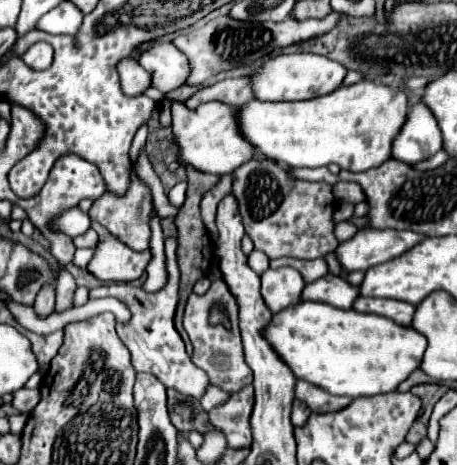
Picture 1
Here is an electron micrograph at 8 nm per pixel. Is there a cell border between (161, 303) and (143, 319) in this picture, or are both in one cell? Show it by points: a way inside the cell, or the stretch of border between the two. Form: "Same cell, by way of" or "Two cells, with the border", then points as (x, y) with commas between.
Same cell, by way of (154, 313)

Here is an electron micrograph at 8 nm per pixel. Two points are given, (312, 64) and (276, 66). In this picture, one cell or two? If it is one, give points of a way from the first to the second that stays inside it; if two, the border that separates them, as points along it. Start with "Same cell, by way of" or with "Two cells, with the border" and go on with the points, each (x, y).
Same cell, by way of (294, 62)

